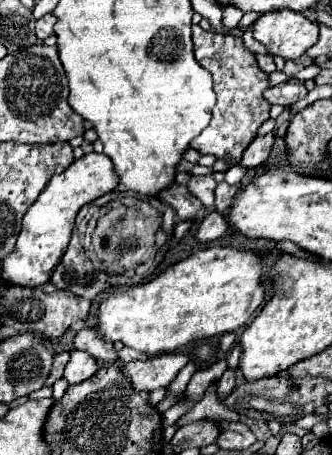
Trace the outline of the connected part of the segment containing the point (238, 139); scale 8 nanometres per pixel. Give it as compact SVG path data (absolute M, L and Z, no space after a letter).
M192 25L194 55L202 67L206 67L214 77L214 91L218 101L212 109L210 125L192 141L192 147L202 155L212 153L218 159L230 155L232 165L238 163L242 151L256 137L258 127L270 117L270 103L264 101L262 93L270 87L268 75L258 67L254 53L244 47L240 37L214 35L214 31L204 31L200 25Z

